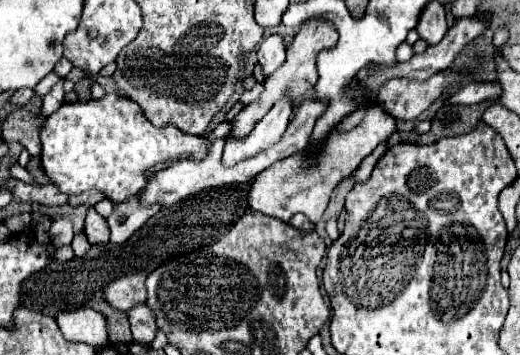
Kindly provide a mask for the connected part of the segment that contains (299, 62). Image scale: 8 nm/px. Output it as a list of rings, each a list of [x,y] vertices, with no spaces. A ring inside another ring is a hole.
[[[312,18],[308,20],[302,30],[296,34],[294,42],[290,44],[290,48],[286,50],[286,62],[282,64],[282,68],[278,68],[266,82],[264,82],[264,92],[260,94],[258,100],[250,102],[236,118],[234,118],[234,130],[232,134],[228,136],[246,136],[254,124],[266,114],[270,112],[270,108],[274,106],[274,102],[282,100],[282,98],[290,98],[292,102],[296,102],[298,98],[304,98],[312,88],[314,88],[314,82],[318,80],[318,70],[316,70],[316,58],[322,50],[334,46],[338,42],[338,32],[336,28],[328,22],[328,20],[318,20],[318,18]]]

